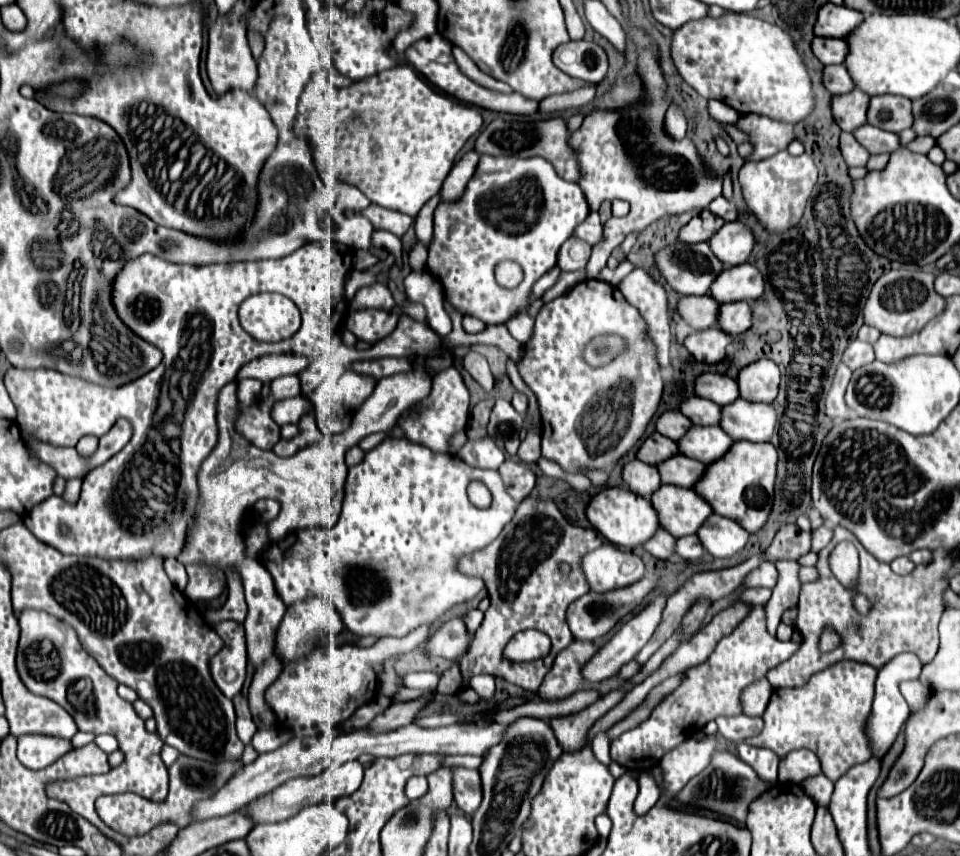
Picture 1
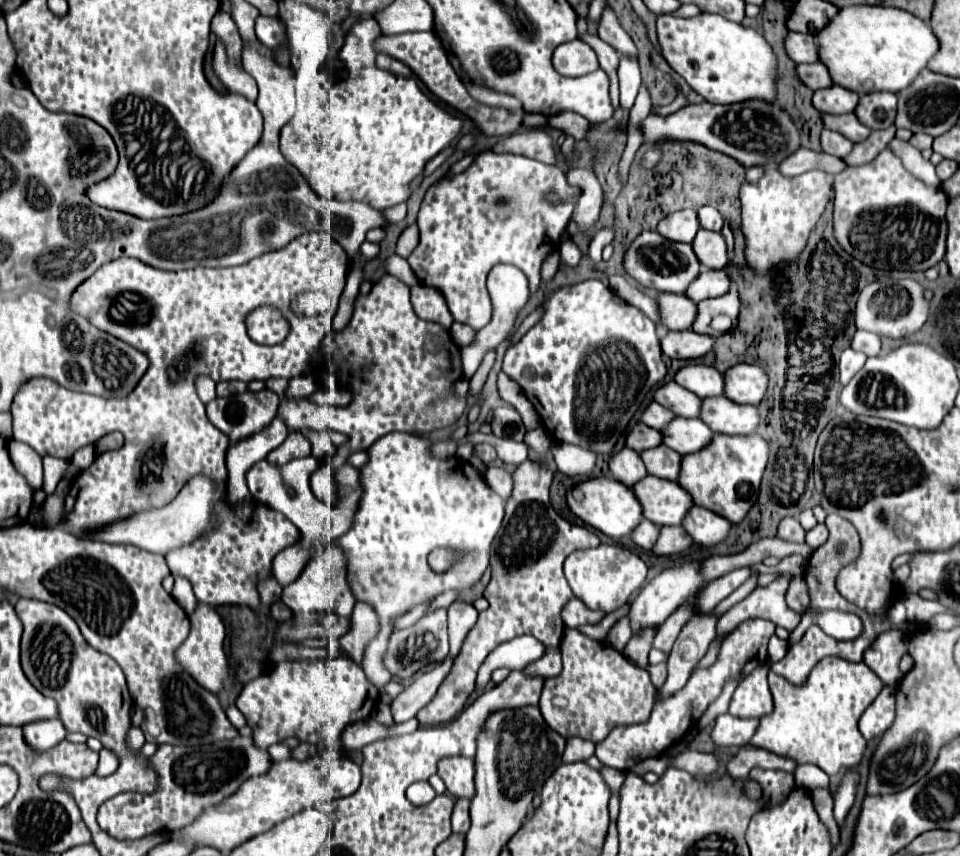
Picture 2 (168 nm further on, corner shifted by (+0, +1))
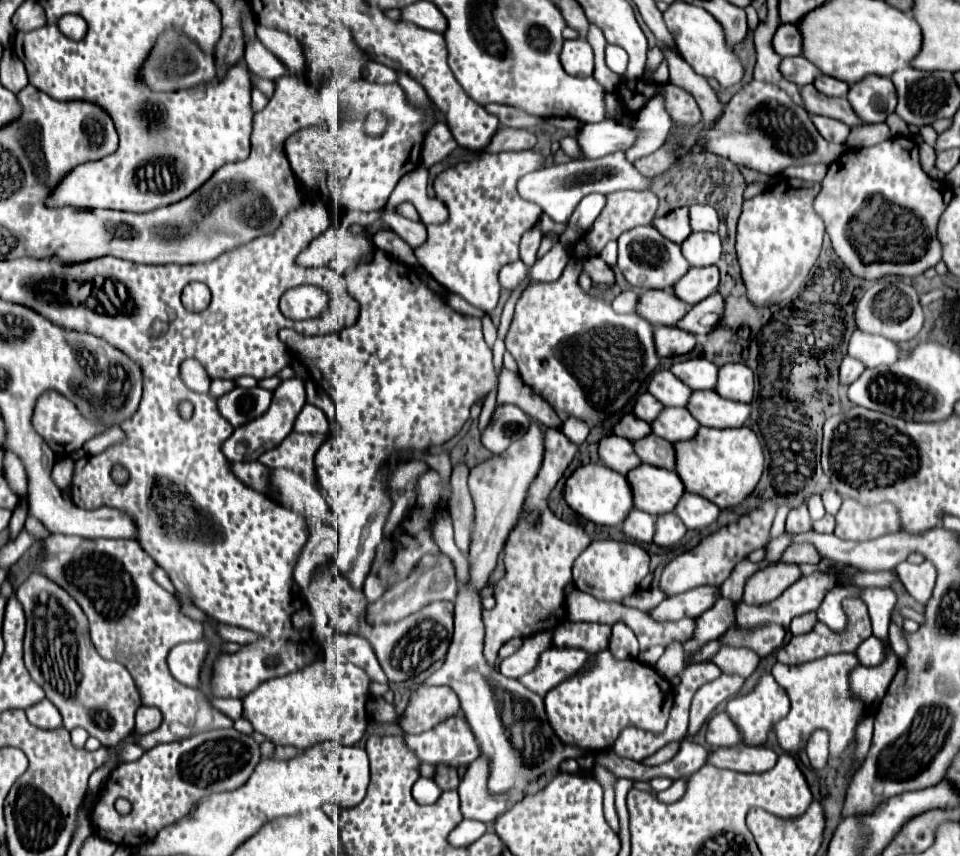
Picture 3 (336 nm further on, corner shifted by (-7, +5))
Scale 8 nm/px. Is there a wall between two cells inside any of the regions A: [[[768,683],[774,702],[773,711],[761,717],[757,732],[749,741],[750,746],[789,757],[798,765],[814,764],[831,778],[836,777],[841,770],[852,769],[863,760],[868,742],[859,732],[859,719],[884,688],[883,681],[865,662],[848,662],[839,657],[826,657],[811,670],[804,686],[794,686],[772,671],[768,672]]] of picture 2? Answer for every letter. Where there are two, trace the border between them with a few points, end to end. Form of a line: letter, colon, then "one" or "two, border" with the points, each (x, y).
A: one

